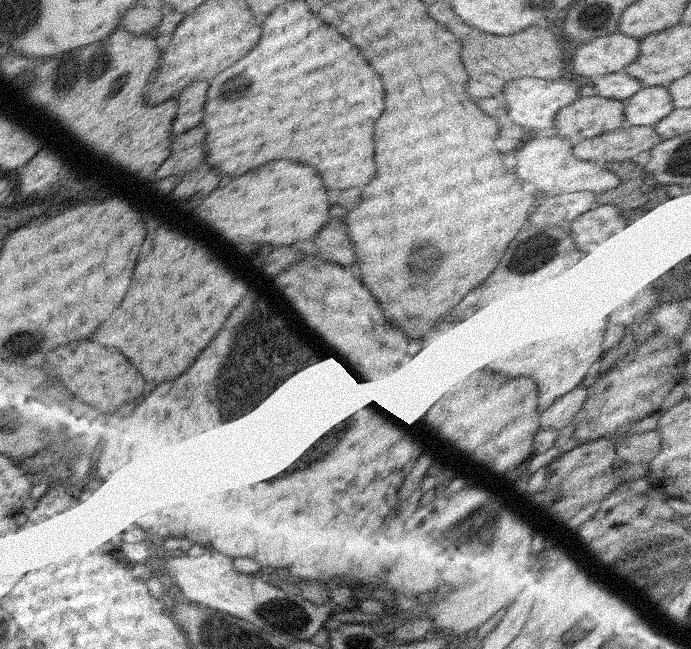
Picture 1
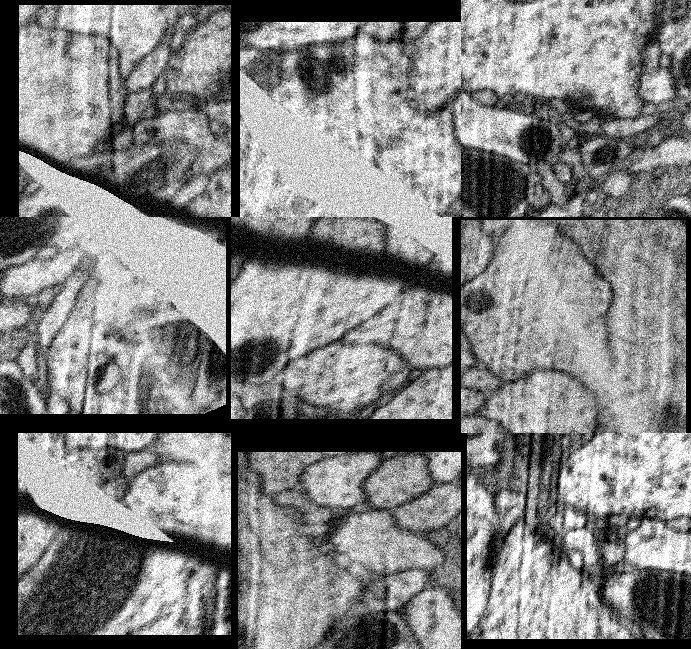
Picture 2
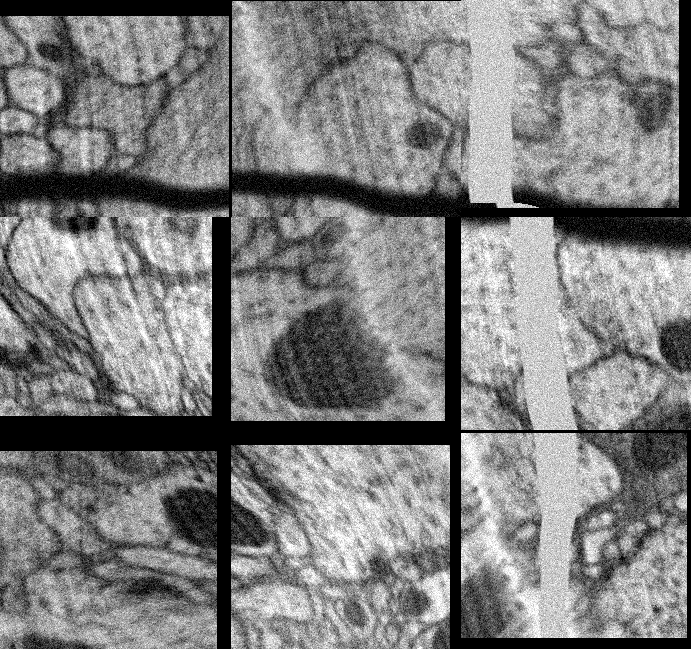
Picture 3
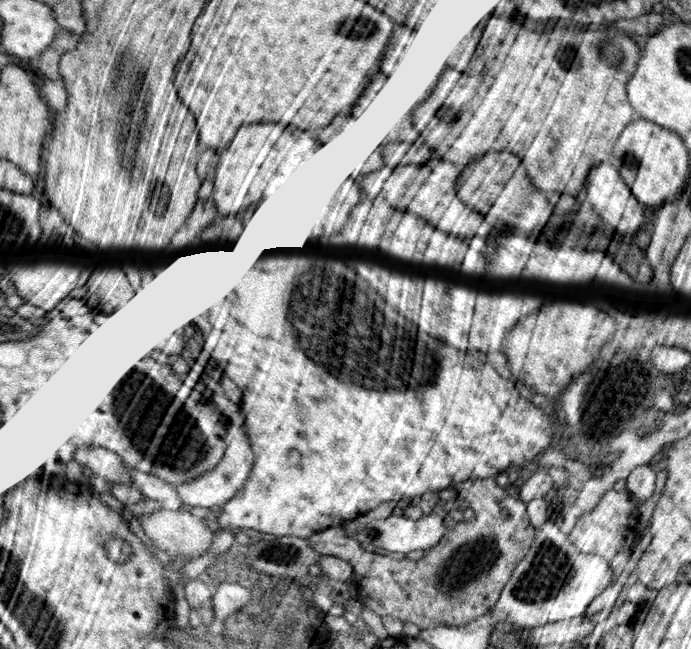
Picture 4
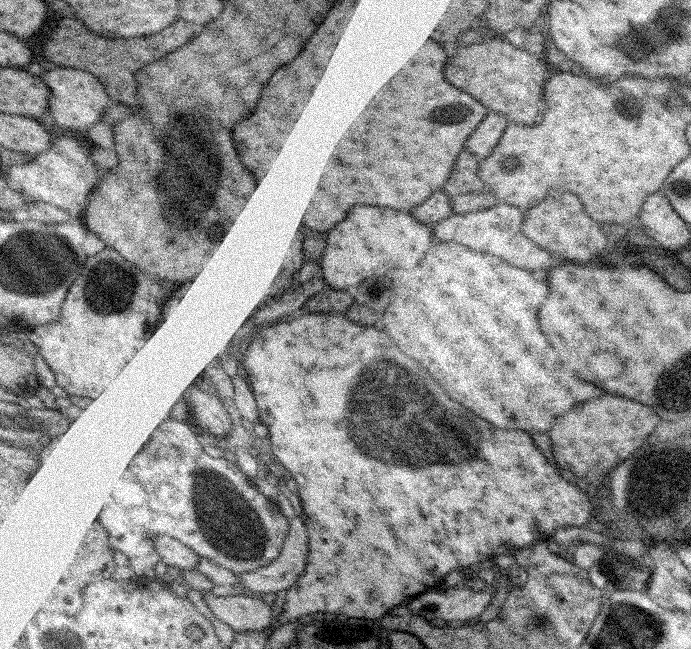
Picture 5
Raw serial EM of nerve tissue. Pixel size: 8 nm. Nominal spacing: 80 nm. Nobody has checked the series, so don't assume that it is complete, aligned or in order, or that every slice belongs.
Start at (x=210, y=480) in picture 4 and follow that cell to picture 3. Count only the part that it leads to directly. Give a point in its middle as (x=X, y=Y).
(x=292, y=536)

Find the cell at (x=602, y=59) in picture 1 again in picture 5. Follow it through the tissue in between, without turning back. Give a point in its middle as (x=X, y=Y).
(x=8, y=9)

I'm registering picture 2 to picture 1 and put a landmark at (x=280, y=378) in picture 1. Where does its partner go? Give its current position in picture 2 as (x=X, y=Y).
(x=93, y=604)

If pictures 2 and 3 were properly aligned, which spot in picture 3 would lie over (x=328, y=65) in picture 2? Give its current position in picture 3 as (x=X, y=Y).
(x=644, y=98)

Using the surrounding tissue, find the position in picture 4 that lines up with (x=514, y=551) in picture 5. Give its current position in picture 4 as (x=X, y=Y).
(x=462, y=484)

